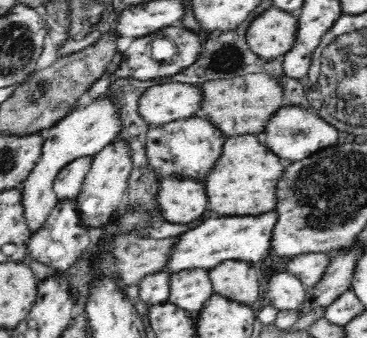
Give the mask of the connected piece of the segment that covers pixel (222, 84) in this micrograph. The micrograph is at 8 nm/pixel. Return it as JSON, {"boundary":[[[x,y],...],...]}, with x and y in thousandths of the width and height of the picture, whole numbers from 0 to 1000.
{"boundary":[[[728,210],[564,240],[548,251],[548,263],[561,296],[545,340],[586,364],[613,399],[695,396],[717,405],[738,352],[777,314],[768,243]]]}

